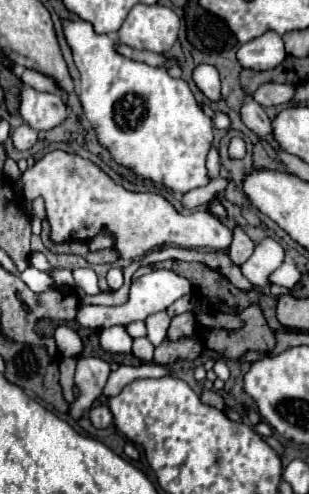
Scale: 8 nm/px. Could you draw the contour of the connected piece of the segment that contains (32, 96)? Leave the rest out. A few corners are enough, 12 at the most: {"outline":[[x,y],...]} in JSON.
{"outline":[[23,87],[19,113],[37,131],[69,115],[59,95]]}

